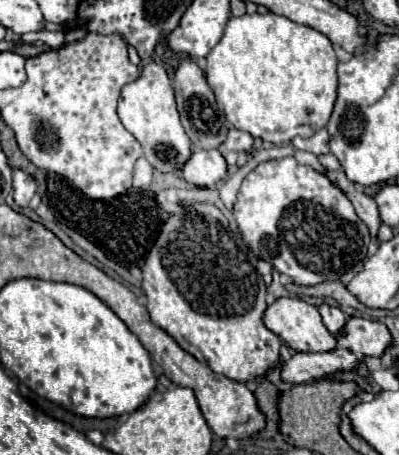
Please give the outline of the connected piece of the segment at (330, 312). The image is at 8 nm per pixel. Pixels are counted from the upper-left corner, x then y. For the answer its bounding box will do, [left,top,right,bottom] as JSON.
[319,304,347,334]

